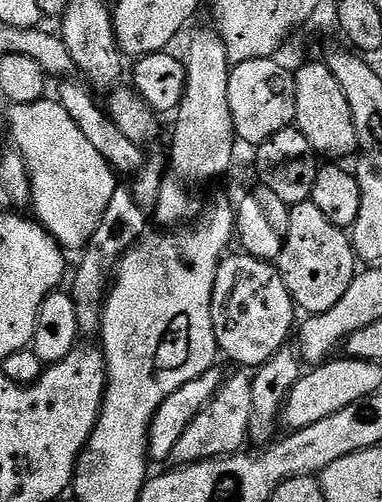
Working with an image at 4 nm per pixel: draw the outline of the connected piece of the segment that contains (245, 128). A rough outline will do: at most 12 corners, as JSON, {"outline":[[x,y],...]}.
{"outline":[[275,57],[230,69],[230,116],[252,148],[296,121],[296,79]]}

